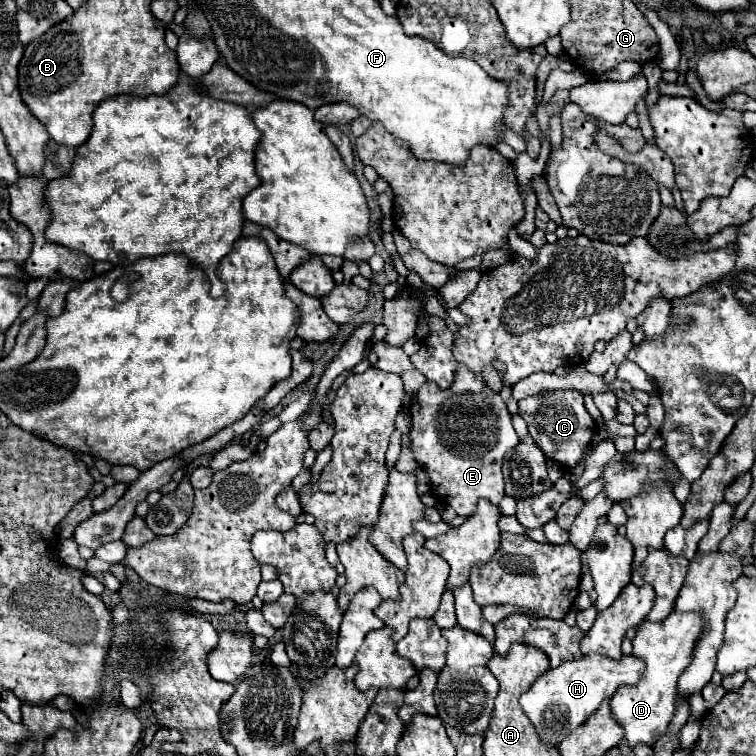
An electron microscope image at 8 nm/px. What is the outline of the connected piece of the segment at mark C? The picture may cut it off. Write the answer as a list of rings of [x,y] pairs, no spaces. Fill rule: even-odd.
[[[549,391],[543,395],[527,397],[519,401],[519,413],[527,421],[529,435],[545,451],[545,455],[569,469],[581,461],[585,447],[591,443],[593,431],[597,429],[595,421],[583,405],[583,395],[577,391]]]

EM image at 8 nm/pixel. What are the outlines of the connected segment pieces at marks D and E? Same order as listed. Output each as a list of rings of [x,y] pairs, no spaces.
[[[671,613],[667,619],[647,625],[641,623],[637,627],[637,637],[633,639],[633,655],[645,661],[645,671],[639,685],[631,689],[619,689],[615,697],[611,697],[611,715],[623,727],[625,743],[633,751],[639,743],[655,743],[659,735],[667,731],[667,725],[675,713],[675,681],[679,673],[683,673],[683,665],[691,659],[691,645],[695,645],[695,637],[699,635],[699,617],[695,613]]]
[[[459,365],[455,373],[455,385],[451,389],[437,389],[433,383],[425,383],[417,395],[411,401],[411,453],[417,463],[421,463],[431,479],[431,495],[453,507],[457,515],[471,517],[477,511],[477,503],[481,499],[487,499],[493,505],[499,505],[499,501],[505,497],[505,483],[503,483],[503,457],[517,447],[519,437],[511,423],[511,413],[507,411],[507,405],[501,401],[497,393],[493,393],[481,377],[475,377],[465,365]]]

